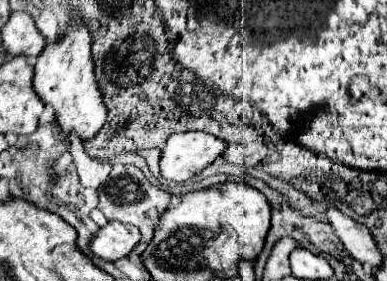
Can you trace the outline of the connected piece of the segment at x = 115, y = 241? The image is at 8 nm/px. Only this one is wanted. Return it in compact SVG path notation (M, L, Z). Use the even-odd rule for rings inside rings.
M109 222L91 240L91 250L95 256L107 262L117 262L121 258L127 258L131 250L139 244L139 240L141 232L135 226L123 222Z

